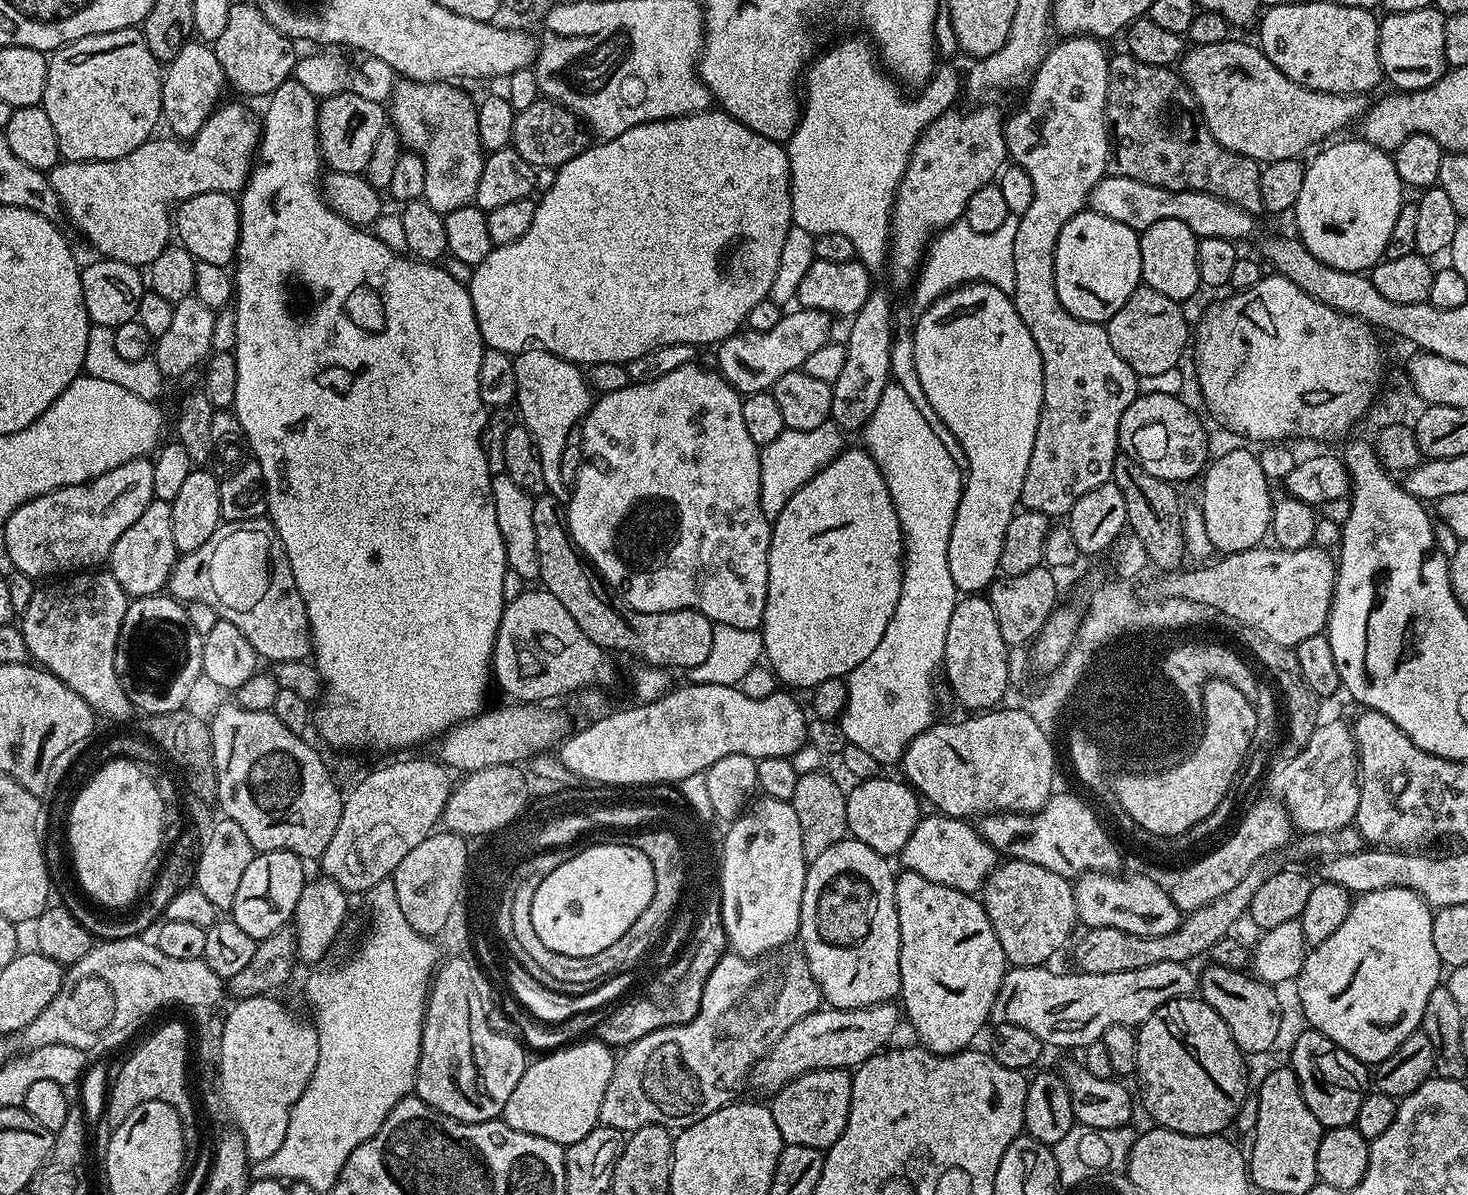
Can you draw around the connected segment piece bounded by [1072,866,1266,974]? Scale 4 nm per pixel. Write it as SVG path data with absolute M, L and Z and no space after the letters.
M1255 866L1249 873L1242 878L1242 882L1230 890L1224 897L1218 898L1208 905L1202 906L1200 909L1194 909L1187 913L1181 919L1178 930L1174 930L1170 934L1162 934L1161 936L1139 936L1138 934L1126 934L1122 930L1114 930L1113 928L1090 928L1083 934L1084 937L1080 941L1075 941L1076 949L1073 950L1072 956L1076 959L1075 967L1086 974L1118 974L1122 970L1142 970L1142 966L1154 966L1154 962L1192 962L1195 956L1200 956L1207 953L1214 946L1214 942L1218 942L1221 938L1229 935L1233 931L1232 924L1236 924L1240 920L1240 915L1243 917L1247 913L1250 902L1254 898L1254 893L1257 892L1258 886L1262 886L1266 875L1265 869Z

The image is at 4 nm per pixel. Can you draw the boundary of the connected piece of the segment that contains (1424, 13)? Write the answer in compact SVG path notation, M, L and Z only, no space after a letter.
M1433 6L1422 10L1410 10L1406 14L1387 13L1380 20L1378 30L1378 58L1385 81L1393 84L1393 89L1402 92L1417 92L1434 86L1444 77L1448 68L1446 62L1445 13Z

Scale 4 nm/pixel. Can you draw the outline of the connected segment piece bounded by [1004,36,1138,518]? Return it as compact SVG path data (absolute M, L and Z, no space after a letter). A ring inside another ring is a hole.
M1069 36L1061 39L1061 41L1061 44L1053 43L1045 51L1043 60L1031 73L1032 85L1028 88L1028 97L1025 98L1024 105L1009 120L1007 117L1004 124L1004 137L1011 163L1024 168L1026 174L1030 174L1030 182L1034 182L1034 202L1030 202L1030 210L1026 210L1026 214L1022 214L1015 221L1016 229L1011 233L1014 238L1014 290L1010 295L1018 310L1018 318L1022 318L1022 322L1026 322L1026 330L1030 330L1030 338L1034 338L1034 342L1038 346L1038 354L1042 354L1042 370L1044 371L1044 401L1038 418L1038 430L1034 434L1034 450L1030 454L1030 466L1026 466L1026 482L1022 482L1020 504L1029 512L1040 512L1049 518L1067 517L1068 511L1072 509L1074 502L1078 502L1078 498L1082 498L1082 494L1094 490L1094 486L1102 486L1111 481L1112 467L1120 446L1122 414L1126 410L1126 406L1130 406L1136 401L1138 395L1136 371L1130 366L1126 366L1126 362L1122 362L1122 358L1118 358L1118 350L1114 350L1114 346L1110 346L1107 327L1074 318L1074 314L1070 314L1066 310L1066 306L1062 306L1056 289L1058 234L1062 234L1062 226L1066 226L1066 222L1070 222L1070 218L1074 218L1079 212L1085 211L1088 195L1091 194L1092 188L1098 186L1098 182L1104 179L1110 168L1110 129L1108 126L1108 62L1110 52L1107 52L1100 45L1103 43L1095 36Z

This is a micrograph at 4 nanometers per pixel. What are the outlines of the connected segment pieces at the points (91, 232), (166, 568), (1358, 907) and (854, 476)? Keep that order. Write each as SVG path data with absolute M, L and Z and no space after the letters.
M221 103L213 112L210 118L206 118L206 122L202 126L202 130L198 130L196 136L191 137L187 142L180 138L167 138L168 140L159 140L153 138L148 140L142 146L138 146L138 150L134 150L130 154L126 154L117 160L89 160L87 162L61 162L54 165L47 173L50 186L54 186L54 190L60 199L60 207L63 215L69 216L72 219L72 224L97 248L101 257L109 260L117 260L118 262L126 262L133 266L151 266L154 258L158 258L158 254L163 248L169 247L170 237L174 232L174 220L170 215L170 209L177 202L187 200L189 196L194 194L210 194L211 192L231 192L233 194L239 193L244 185L248 182L248 175L252 173L252 165L254 157L260 147L260 133L262 131L261 121L247 108L244 104L227 104Z
M153 499L152 504L146 506L142 518L138 518L138 522L134 522L134 526L130 526L130 530L126 530L126 534L122 534L118 542L114 542L110 571L118 586L122 586L122 590L129 598L155 596L165 591L177 559L172 505L167 500Z
M1387 888L1357 895L1346 922L1309 951L1296 977L1299 997L1309 1029L1326 1034L1330 1042L1342 1046L1366 1066L1382 1063L1412 1032L1420 1028L1430 990L1441 987L1442 965L1434 947L1433 909L1414 890Z
M849 447L835 456L817 476L810 478L806 486L802 486L782 506L782 514L771 521L772 537L770 538L770 554L768 555L768 593L766 594L766 610L762 635L764 637L764 656L766 664L772 667L772 672L789 689L807 688L813 690L827 680L839 680L847 677L870 654L874 654L874 646L882 642L882 634L886 634L886 626L894 618L894 606L898 606L898 594L902 594L902 574L904 573L904 531L898 522L898 514L894 510L894 502L890 498L890 490L886 486L884 476L876 460L863 447Z

